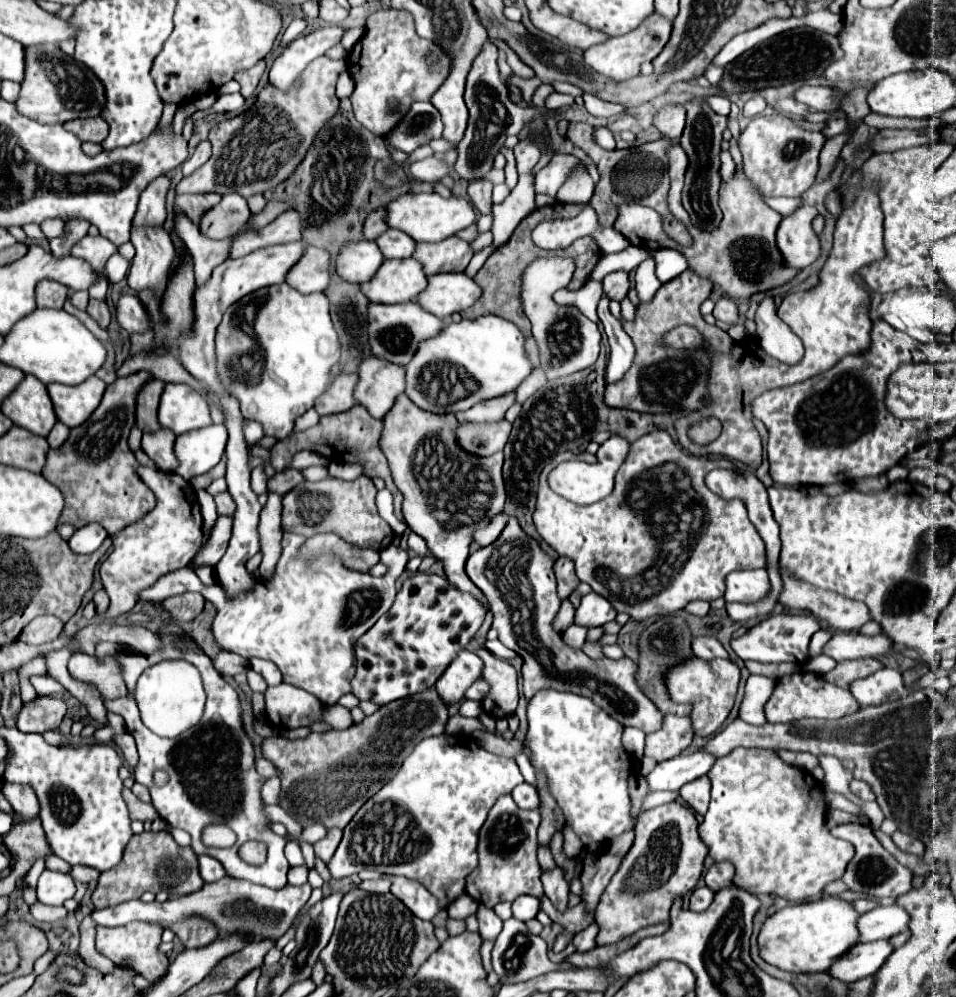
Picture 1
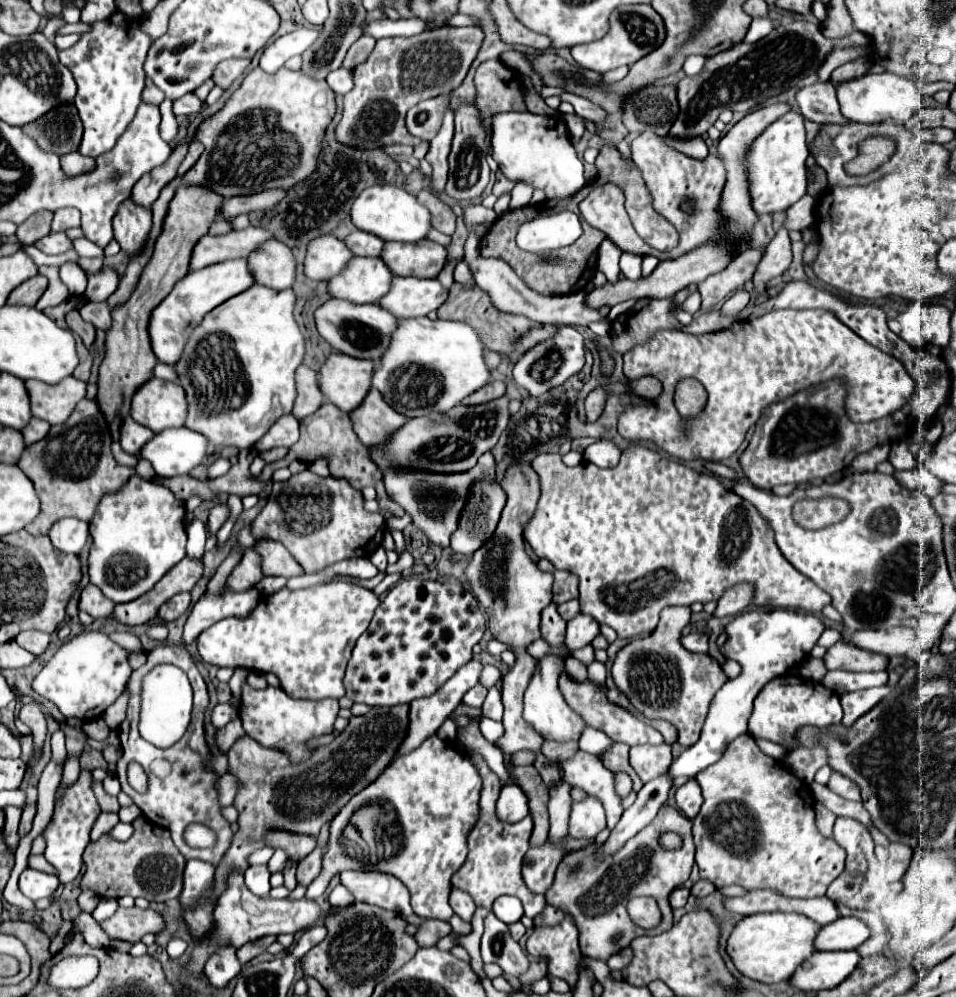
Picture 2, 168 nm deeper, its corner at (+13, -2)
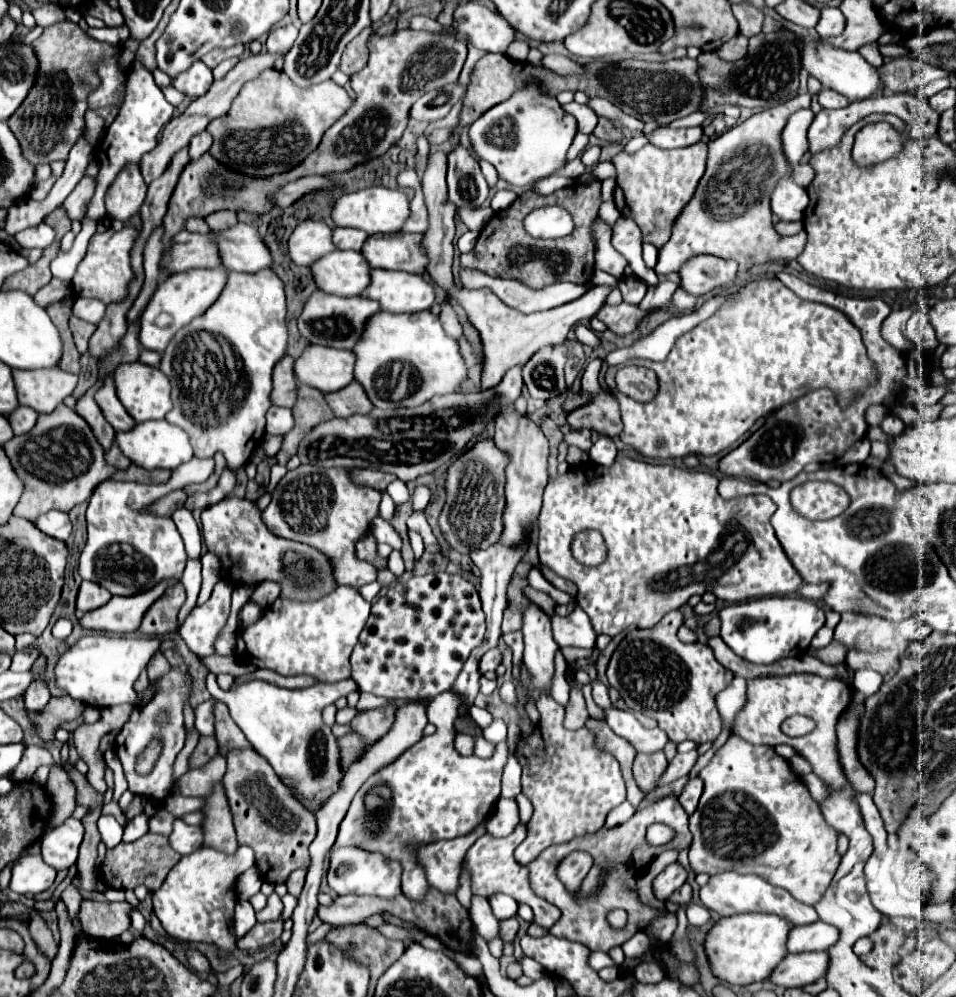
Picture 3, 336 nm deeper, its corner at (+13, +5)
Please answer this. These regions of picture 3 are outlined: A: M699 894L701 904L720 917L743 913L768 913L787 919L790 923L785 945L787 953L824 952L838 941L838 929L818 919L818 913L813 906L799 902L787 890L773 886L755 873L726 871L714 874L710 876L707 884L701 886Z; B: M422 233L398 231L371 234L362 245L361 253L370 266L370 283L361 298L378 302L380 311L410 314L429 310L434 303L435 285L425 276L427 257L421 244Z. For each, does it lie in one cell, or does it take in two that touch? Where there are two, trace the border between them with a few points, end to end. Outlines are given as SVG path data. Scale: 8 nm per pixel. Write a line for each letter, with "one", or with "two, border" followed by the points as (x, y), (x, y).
A: two, border (819, 919), (811, 923), (790, 927)
B: two, border (371, 269), (402, 270), (424, 276)

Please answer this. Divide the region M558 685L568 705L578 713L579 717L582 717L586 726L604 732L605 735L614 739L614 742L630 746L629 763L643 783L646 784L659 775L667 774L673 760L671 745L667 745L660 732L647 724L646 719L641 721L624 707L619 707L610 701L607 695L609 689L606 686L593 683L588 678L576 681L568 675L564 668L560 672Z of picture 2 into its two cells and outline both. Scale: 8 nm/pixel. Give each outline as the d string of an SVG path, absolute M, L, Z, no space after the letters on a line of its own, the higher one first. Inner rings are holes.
M564 668L560 672L558 685L568 705L578 713L579 717L582 717L582 720L586 722L586 726L594 727L594 729L604 732L605 735L609 735L610 738L614 739L614 742L629 746L660 745L665 743L660 732L655 727L647 724L646 719L641 721L624 707L619 707L619 705L610 701L607 695L609 689L606 686L593 683L588 678L583 681L576 681L576 679L568 675Z
M634 745L629 749L629 763L643 783L667 774L672 763L671 745Z

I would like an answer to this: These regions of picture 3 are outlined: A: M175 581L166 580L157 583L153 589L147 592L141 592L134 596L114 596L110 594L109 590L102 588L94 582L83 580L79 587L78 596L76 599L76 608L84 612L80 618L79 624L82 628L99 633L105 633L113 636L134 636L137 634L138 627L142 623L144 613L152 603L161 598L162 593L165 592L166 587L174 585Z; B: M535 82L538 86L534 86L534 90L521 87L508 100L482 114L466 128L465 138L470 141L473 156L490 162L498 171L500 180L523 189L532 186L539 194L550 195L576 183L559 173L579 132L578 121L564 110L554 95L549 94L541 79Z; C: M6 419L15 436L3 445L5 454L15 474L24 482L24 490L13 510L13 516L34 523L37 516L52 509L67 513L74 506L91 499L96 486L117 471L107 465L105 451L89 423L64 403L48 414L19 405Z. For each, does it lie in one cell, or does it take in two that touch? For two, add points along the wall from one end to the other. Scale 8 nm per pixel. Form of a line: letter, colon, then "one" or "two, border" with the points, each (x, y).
A: two, border (113, 597), (103, 605), (84, 613)
B: two, border (558, 173), (540, 178), (531, 185)
C: two, border (38, 413), (35, 424), (31, 428), (25, 433), (15, 435)

